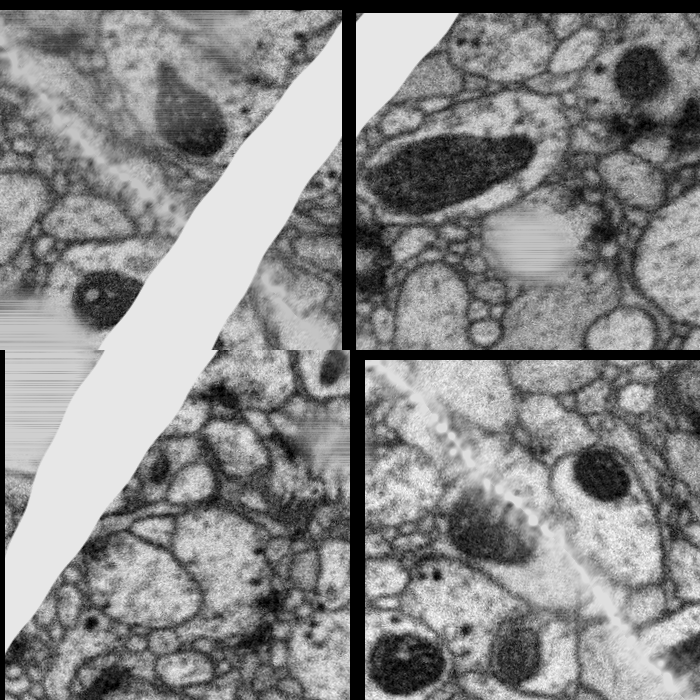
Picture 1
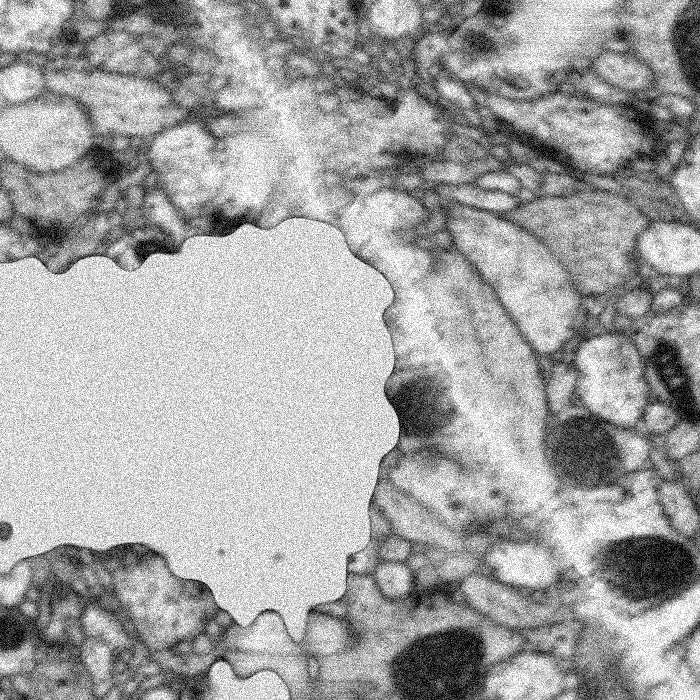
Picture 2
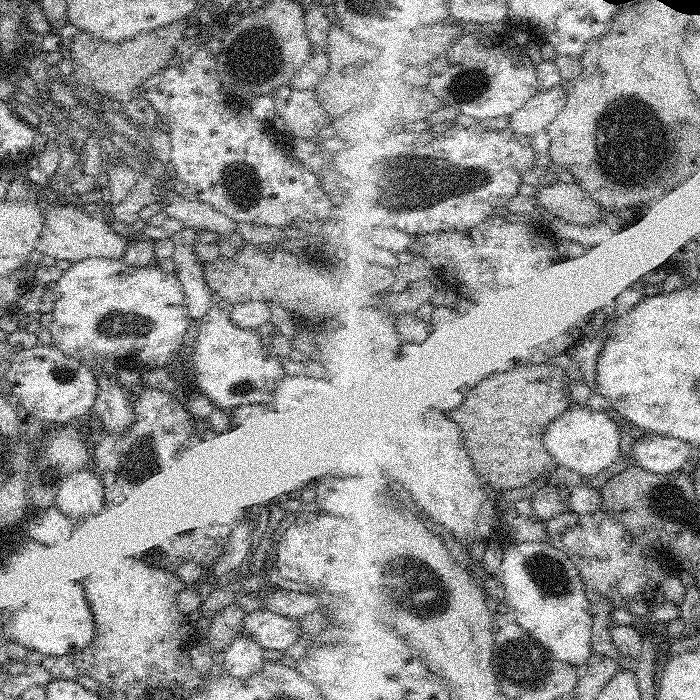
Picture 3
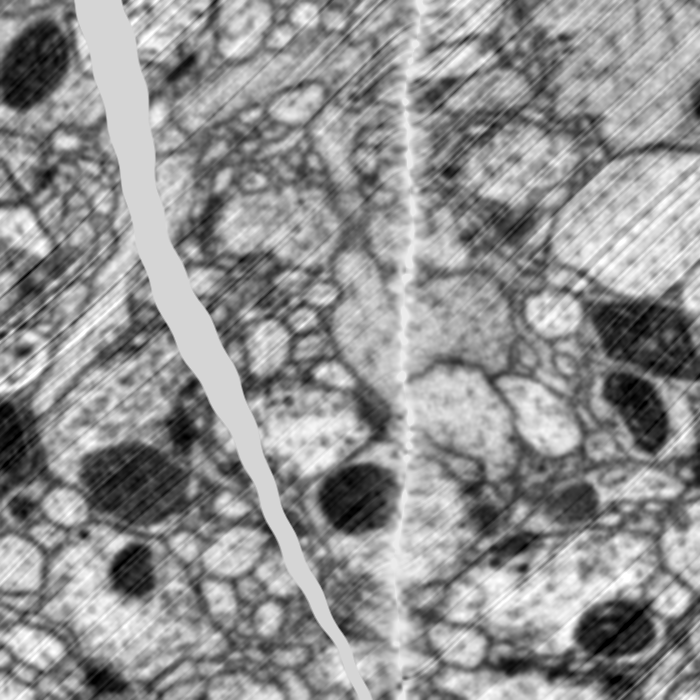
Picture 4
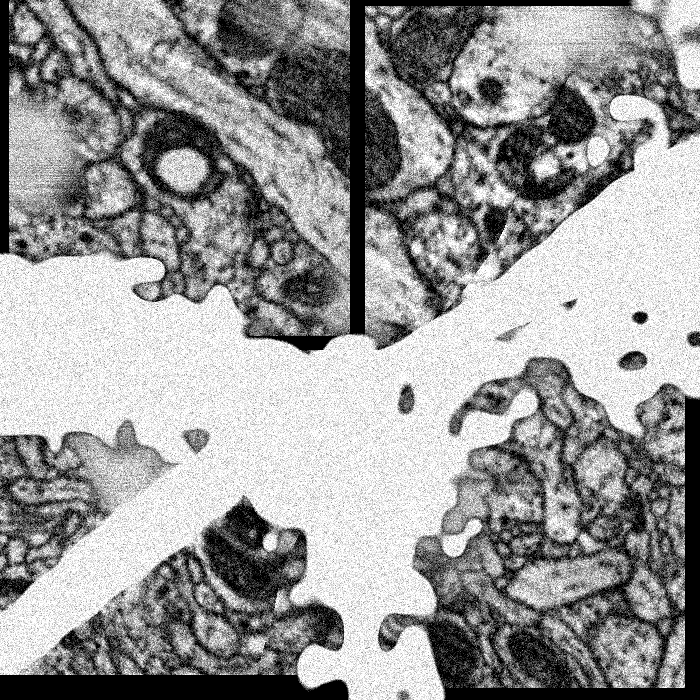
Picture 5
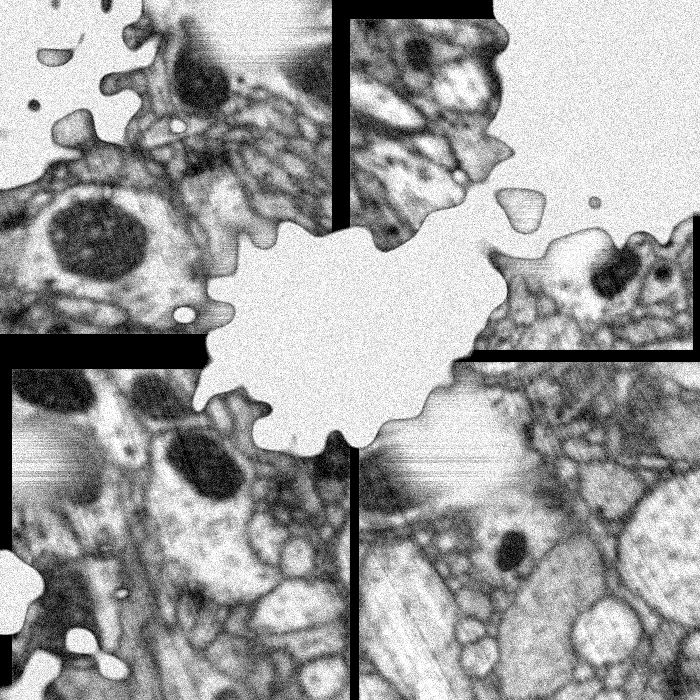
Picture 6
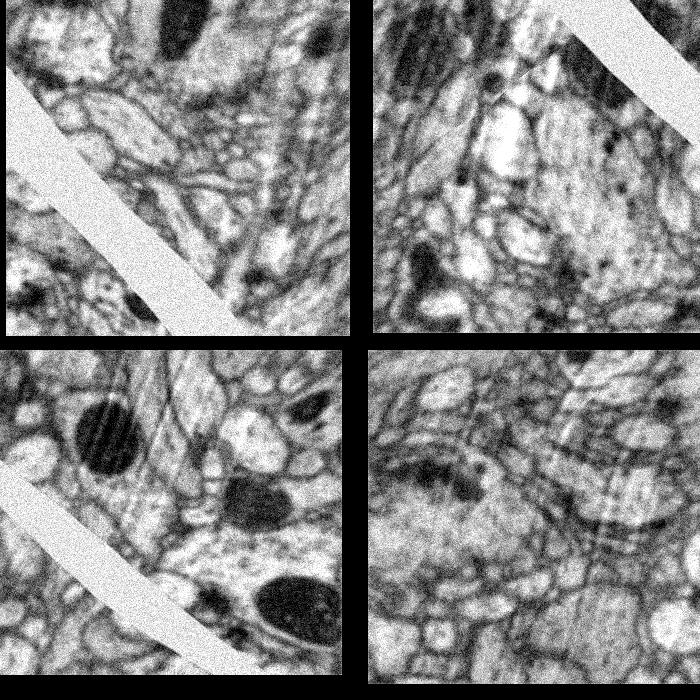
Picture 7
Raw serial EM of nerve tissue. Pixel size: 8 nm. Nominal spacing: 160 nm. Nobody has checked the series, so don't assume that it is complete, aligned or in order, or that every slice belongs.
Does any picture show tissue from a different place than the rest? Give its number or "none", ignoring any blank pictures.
5

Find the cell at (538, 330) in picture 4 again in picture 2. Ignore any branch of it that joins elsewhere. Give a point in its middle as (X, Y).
(675, 247)

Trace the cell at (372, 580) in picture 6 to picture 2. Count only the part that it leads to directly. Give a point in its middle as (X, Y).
(535, 290)

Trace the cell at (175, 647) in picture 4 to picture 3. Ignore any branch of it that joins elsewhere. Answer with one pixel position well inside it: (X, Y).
(142, 640)

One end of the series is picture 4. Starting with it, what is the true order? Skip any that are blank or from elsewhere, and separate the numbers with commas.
4, 7, 2, 3, 1, 6

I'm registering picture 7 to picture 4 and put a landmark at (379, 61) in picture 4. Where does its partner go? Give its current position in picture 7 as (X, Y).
(509, 373)

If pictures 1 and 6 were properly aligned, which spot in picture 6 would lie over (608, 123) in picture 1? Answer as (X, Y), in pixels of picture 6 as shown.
(567, 425)

